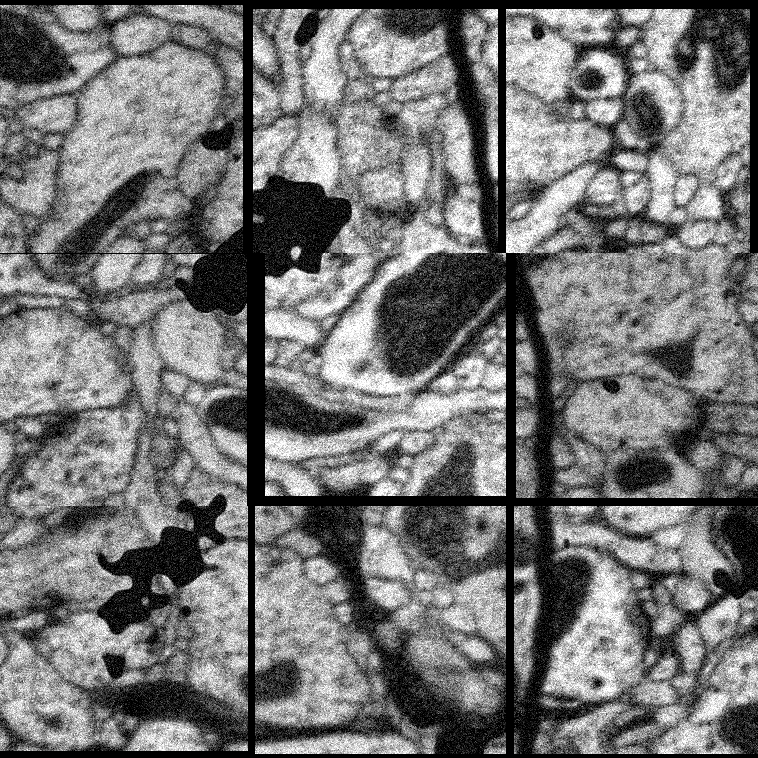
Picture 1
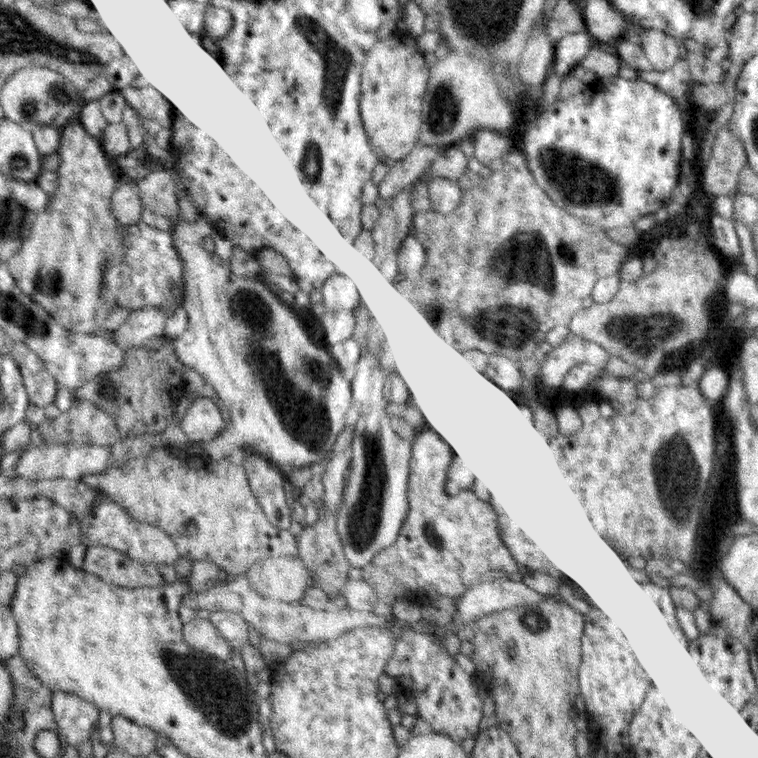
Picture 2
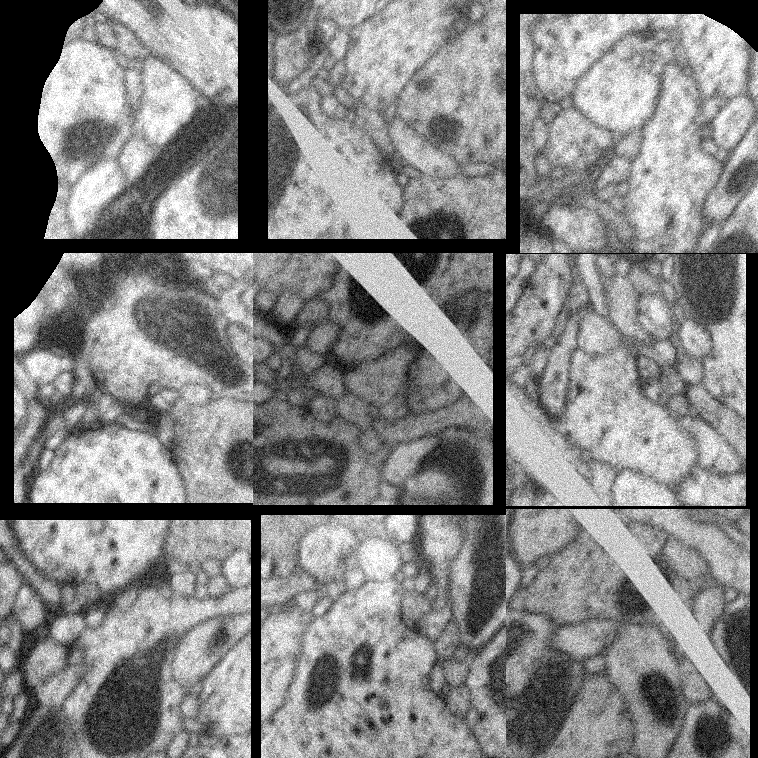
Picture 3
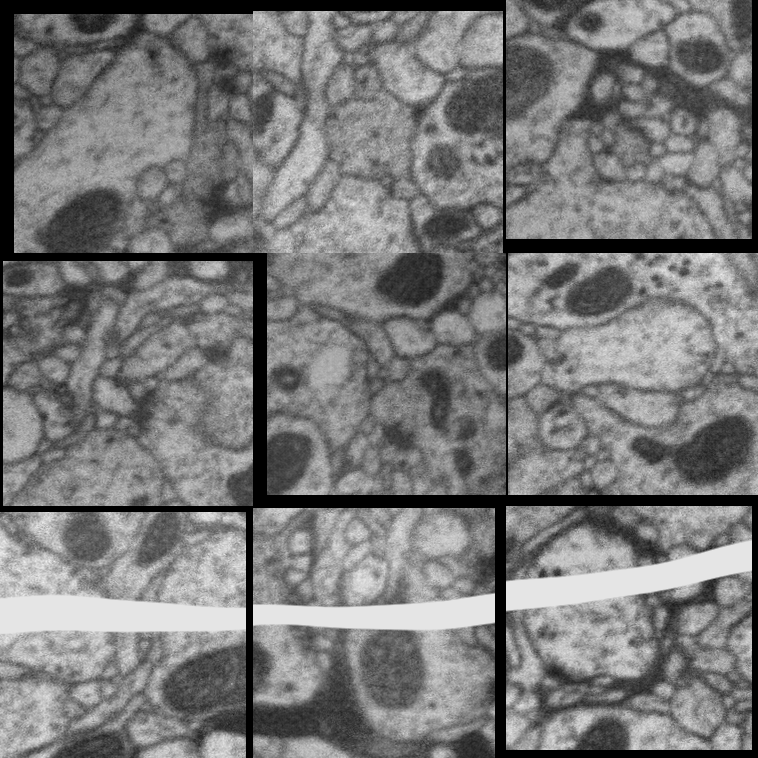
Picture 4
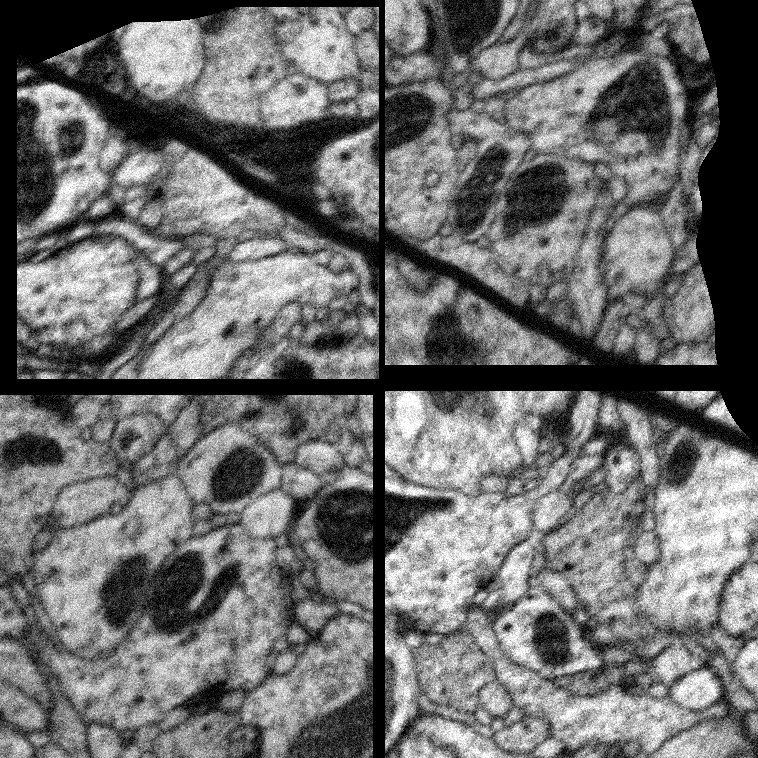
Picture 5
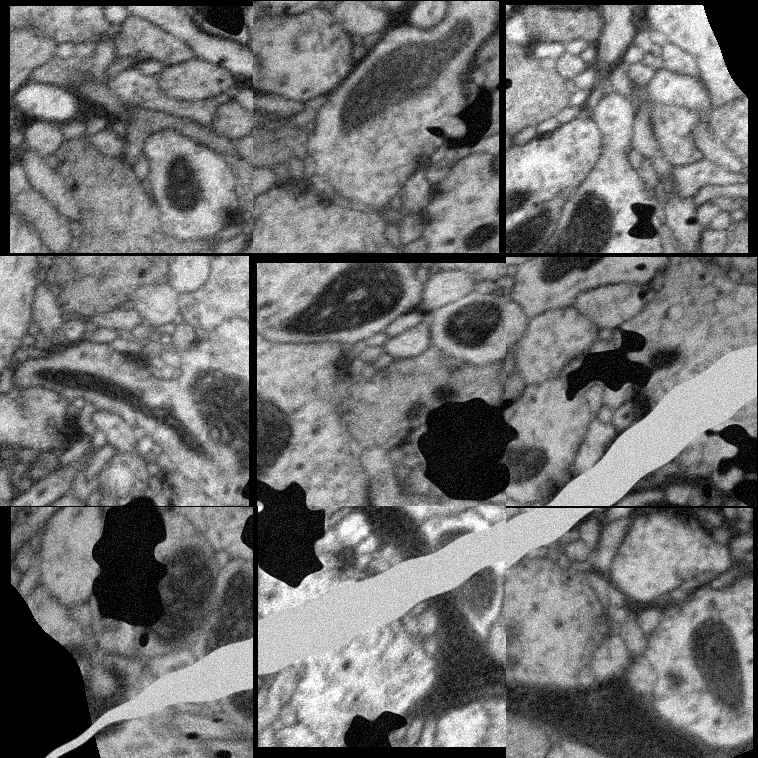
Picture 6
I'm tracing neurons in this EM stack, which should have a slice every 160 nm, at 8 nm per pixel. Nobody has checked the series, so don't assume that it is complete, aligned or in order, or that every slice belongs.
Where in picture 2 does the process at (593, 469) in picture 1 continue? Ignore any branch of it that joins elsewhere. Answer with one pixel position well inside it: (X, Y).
(405, 172)

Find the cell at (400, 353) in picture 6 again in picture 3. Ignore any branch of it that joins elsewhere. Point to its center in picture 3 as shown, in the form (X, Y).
(490, 586)

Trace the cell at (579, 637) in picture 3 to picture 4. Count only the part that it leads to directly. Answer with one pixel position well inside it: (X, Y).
(402, 73)

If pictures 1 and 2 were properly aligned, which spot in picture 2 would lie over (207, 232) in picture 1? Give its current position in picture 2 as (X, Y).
(185, 562)

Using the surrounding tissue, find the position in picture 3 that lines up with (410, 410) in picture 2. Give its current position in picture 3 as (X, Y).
(350, 406)

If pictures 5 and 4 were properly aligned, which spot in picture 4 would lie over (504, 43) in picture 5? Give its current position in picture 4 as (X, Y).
(71, 725)

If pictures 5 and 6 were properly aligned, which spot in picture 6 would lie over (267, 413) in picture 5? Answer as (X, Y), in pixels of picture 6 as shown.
(454, 373)

